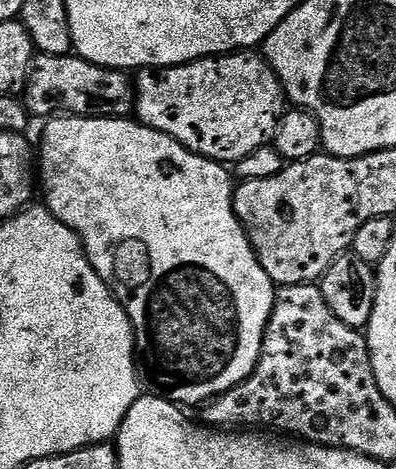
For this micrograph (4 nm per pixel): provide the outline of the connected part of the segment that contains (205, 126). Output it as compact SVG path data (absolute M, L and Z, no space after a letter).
M249 50L208 56L206 60L194 60L191 64L174 68L140 69L135 76L135 91L135 116L140 123L175 138L195 154L226 166L236 165L238 160L247 158L247 154L259 150L259 146L269 144L287 111L287 97L281 79L271 70L264 55Z

